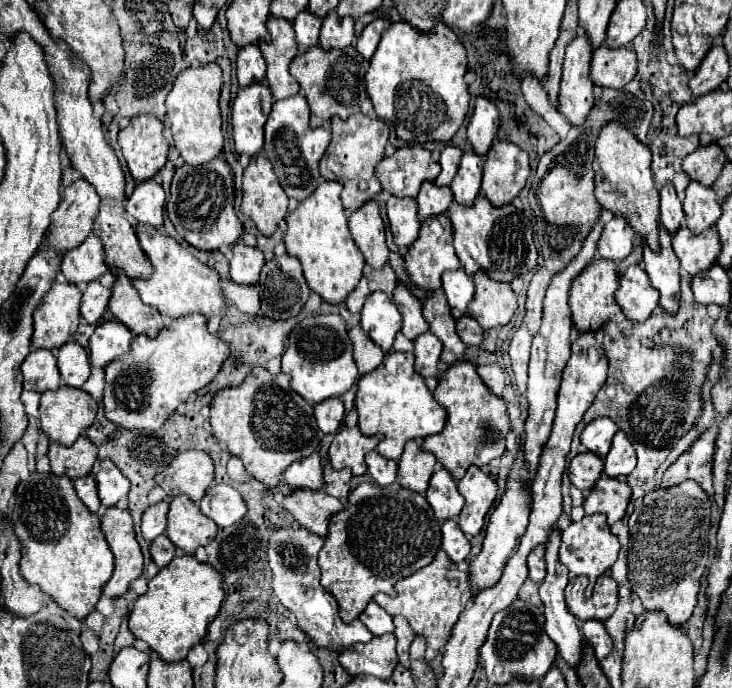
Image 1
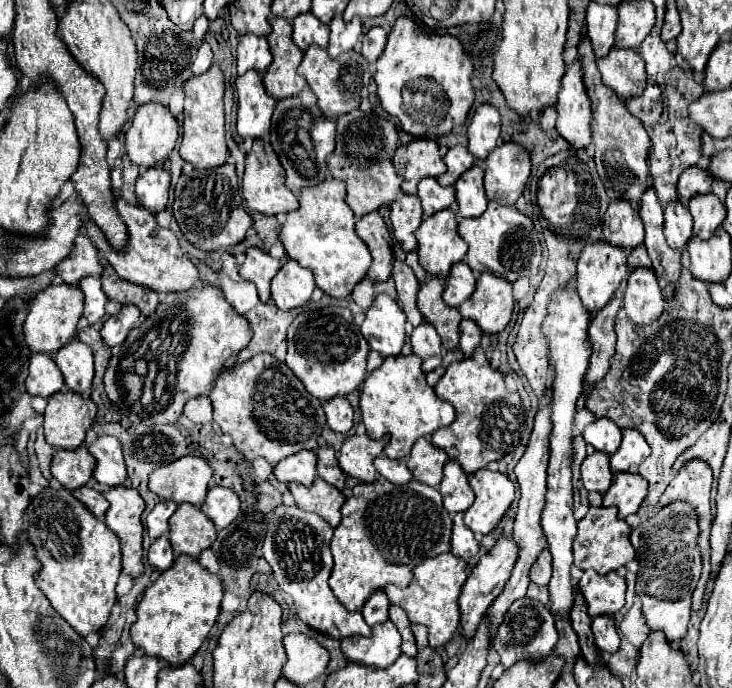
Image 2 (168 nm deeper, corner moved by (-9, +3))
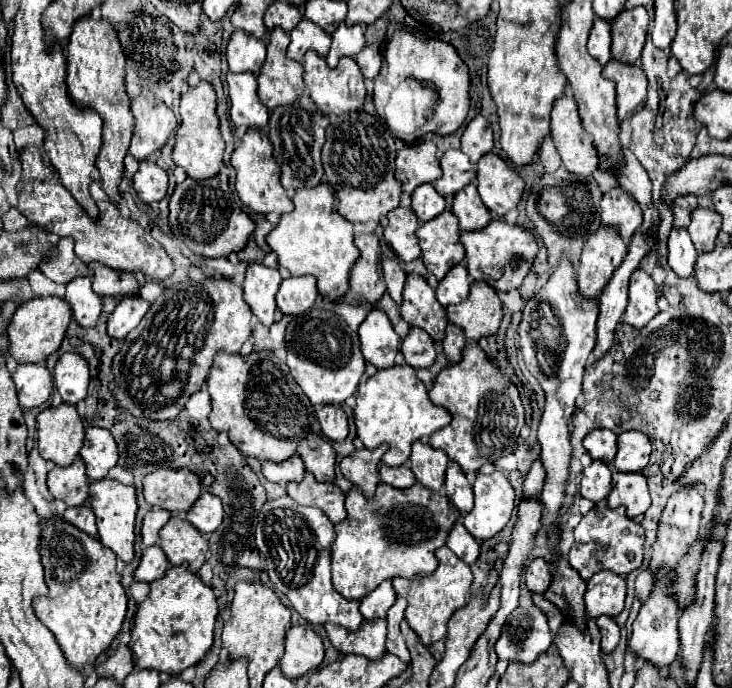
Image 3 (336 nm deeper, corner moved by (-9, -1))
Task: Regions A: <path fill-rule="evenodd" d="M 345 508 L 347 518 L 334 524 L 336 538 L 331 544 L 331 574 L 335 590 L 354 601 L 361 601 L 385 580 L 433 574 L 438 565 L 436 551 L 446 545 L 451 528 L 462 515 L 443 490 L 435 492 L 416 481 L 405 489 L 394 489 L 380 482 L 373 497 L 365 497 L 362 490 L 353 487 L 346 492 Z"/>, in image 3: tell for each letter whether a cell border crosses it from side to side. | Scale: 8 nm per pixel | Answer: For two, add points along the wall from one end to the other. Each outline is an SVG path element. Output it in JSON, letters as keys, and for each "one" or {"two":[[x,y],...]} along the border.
{"A":"one"}

